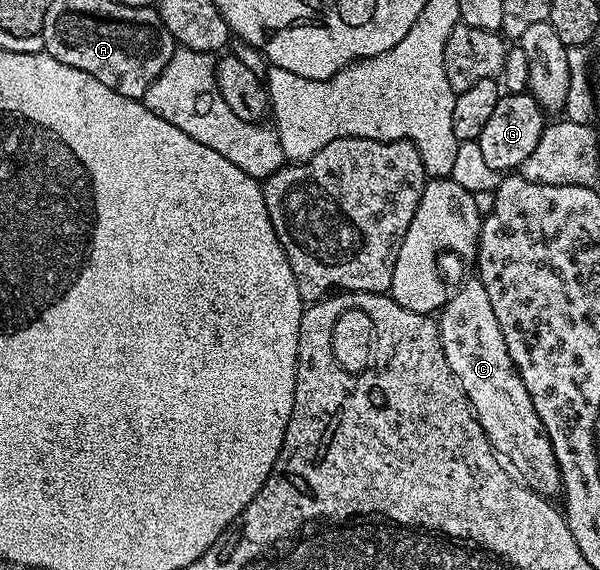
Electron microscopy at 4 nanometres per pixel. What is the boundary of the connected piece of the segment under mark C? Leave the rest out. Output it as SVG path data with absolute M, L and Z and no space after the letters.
M472 276L457 294L455 291L449 297L439 311L438 325L446 364L467 396L478 424L482 424L492 451L535 494L559 495L562 490L560 469L554 460L550 436L546 436L546 428L542 428L542 420L538 420L538 412L534 412L534 400L530 400L530 392L526 384L520 382L516 366L510 360L502 328L498 328L498 316L494 316L490 296L486 296L479 277Z

